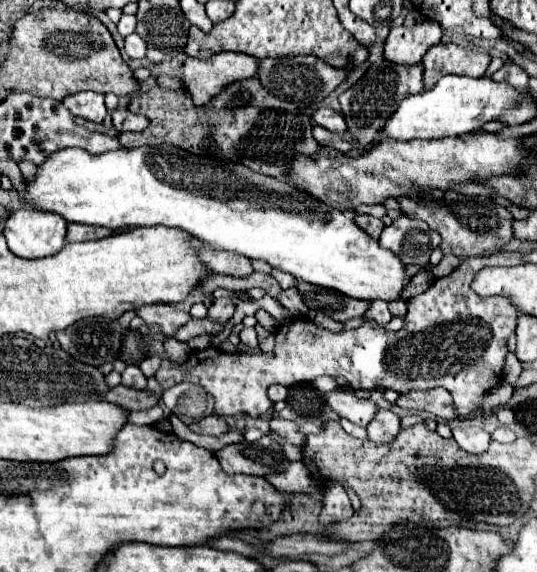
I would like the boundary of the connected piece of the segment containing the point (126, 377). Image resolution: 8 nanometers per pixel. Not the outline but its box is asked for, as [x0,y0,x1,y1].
[121,365,147,389]

